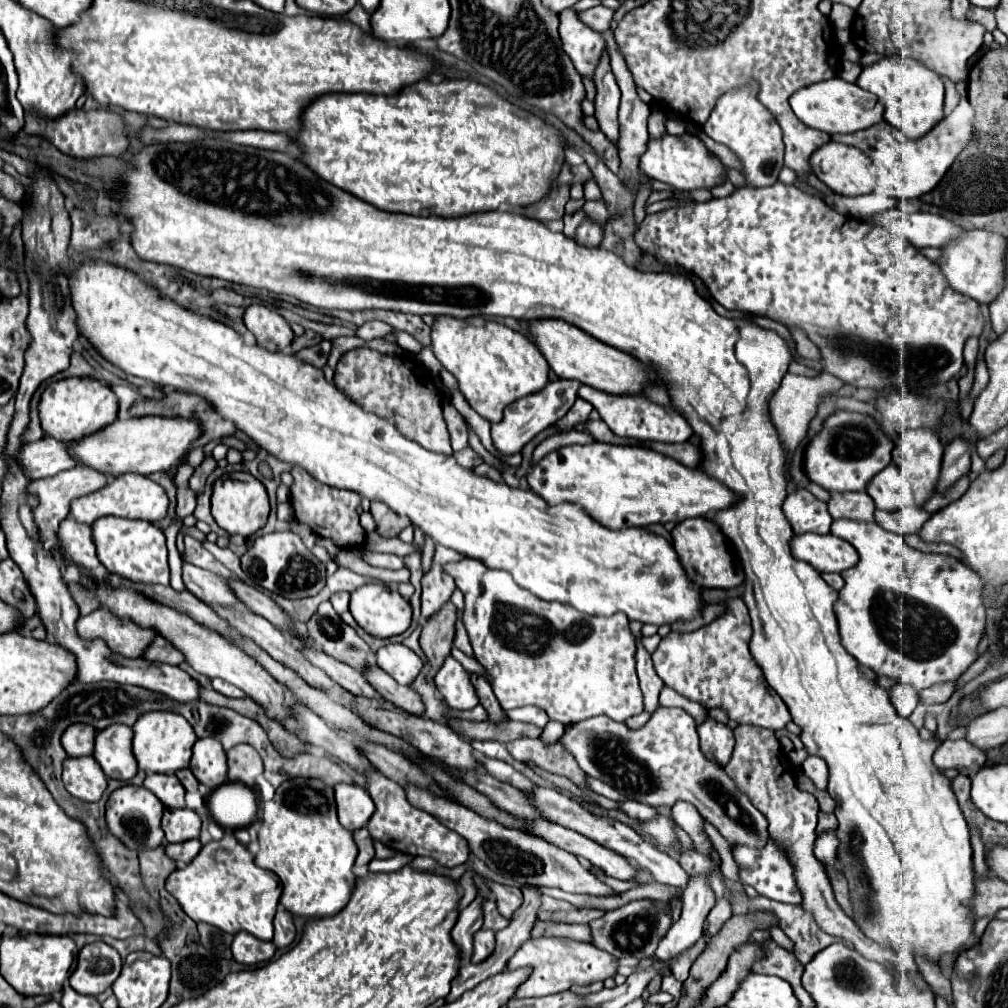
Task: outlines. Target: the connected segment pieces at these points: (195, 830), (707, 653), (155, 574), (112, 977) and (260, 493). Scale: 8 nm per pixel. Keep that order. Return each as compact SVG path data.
M165 810L163 814L163 832L167 842L187 842L199 838L201 832L201 818L193 810Z
M735 596L725 600L725 612L711 624L693 632L671 632L653 652L653 664L661 680L681 696L703 704L707 710L723 708L739 724L781 730L791 714L779 694L769 688L761 668L749 654L751 618L745 602Z
M105 516L93 524L93 540L97 546L97 556L101 564L121 578L139 584L163 584L169 586L169 564L165 534L151 522L141 520L121 520Z
M99 940L83 946L83 950L77 956L77 966L69 976L69 982L79 994L97 996L117 980L121 968L123 960L119 952L113 946Z
M239 472L239 474L229 474L235 478L219 478L213 484L213 496L211 496L211 514L215 518L215 522L229 534L229 536L243 536L249 538L253 536L257 530L261 530L267 522L269 516L269 496L265 486L253 478L251 474Z

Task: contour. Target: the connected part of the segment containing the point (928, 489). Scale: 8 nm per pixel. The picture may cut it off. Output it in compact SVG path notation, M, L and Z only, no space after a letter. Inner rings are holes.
M919 428L905 430L895 442L893 462L899 466L913 486L917 506L935 494L935 484L941 470L943 444L935 430Z

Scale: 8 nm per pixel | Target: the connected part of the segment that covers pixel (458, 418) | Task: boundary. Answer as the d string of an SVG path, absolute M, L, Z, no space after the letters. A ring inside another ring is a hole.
M447 404L447 406L443 408L443 416L445 416L447 428L449 428L449 434L451 434L453 452L463 450L463 448L467 446L467 426L465 426L463 416L461 416L451 404Z

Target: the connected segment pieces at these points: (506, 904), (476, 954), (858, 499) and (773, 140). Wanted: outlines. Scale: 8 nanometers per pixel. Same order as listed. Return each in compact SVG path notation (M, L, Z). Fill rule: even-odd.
M487 880L487 886L489 886L489 890L495 894L495 898L497 898L497 908L499 908L499 912L501 912L505 918L511 918L511 914L513 914L513 912L521 906L521 902L523 902L521 890L515 888L515 886L503 886L503 884L491 882L491 880Z
M481 928L475 932L475 950L473 950L473 962L481 962L493 952L495 948L495 932Z
M831 492L832 498L828 501L828 510L834 520L849 518L865 522L873 522L875 504L865 492L846 492L839 494Z
M749 84L745 88L723 94L717 100L709 120L703 124L703 130L715 142L727 146L737 154L737 158L743 164L743 178L747 186L759 188L759 186L771 186L777 182L779 170L783 166L785 146L781 140L779 124L769 114L769 110L757 100L757 84Z

